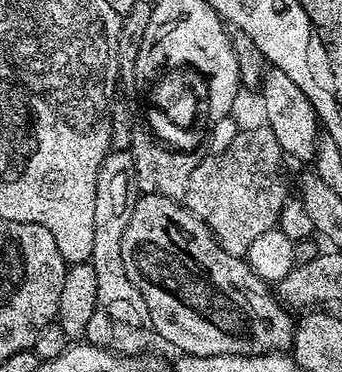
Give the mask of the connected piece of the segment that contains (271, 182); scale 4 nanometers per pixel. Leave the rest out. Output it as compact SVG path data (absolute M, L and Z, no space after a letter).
M265 124L254 126L251 130L239 129L236 140L232 140L232 144L224 148L224 152L207 153L199 157L196 169L188 179L188 192L184 205L214 233L224 252L241 258L246 255L248 248L252 248L253 242L262 233L277 227L280 212L292 194L292 186L286 183L286 174L282 171L282 162L284 163L284 155L280 144L276 136L272 136L269 126Z

